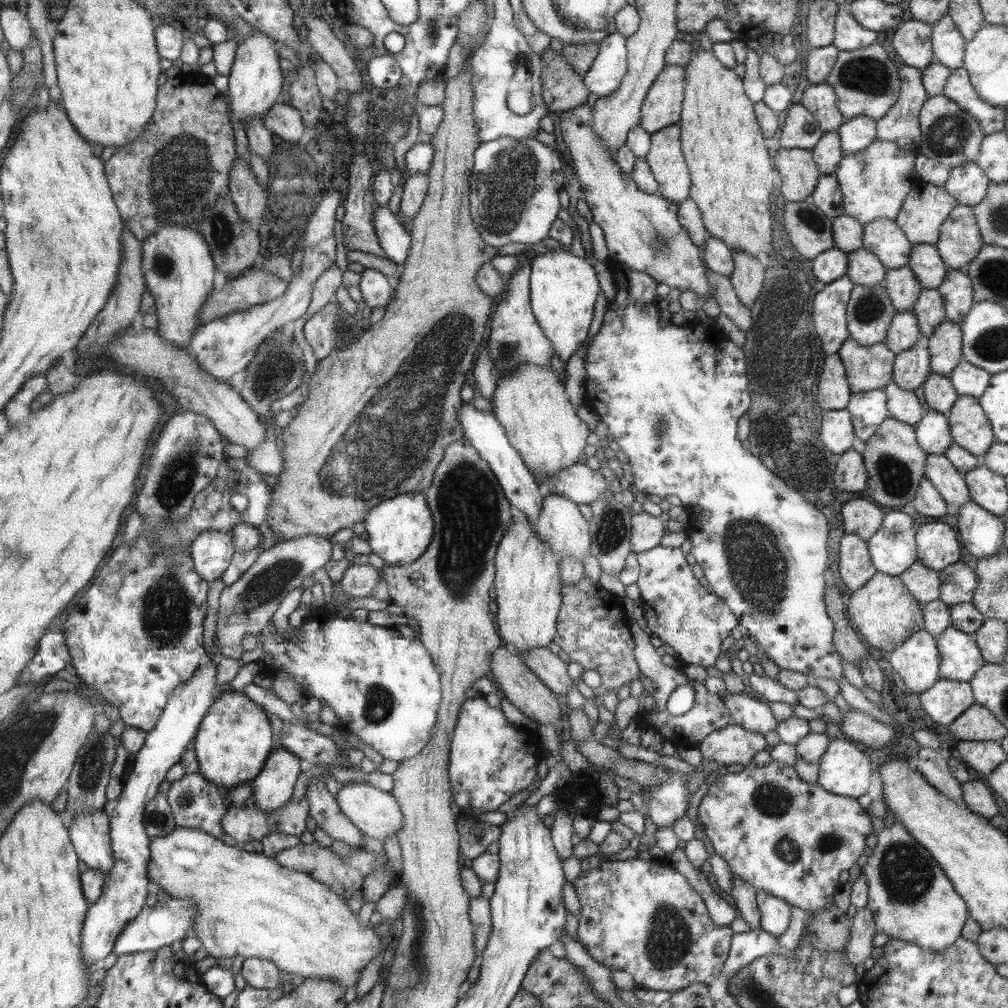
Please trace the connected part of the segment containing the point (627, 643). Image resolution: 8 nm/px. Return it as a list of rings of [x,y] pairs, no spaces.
[[[587,577],[578,582],[563,582],[562,585],[562,608],[558,616],[558,632],[555,634],[555,643],[562,648],[570,657],[572,662],[577,662],[582,666],[583,672],[586,670],[596,670],[600,674],[601,684],[597,688],[591,688],[584,683],[583,678],[577,680],[577,687],[586,699],[601,697],[608,691],[615,688],[619,690],[624,684],[629,684],[632,680],[643,676],[638,670],[638,664],[634,660],[634,639],[630,632],[630,624],[626,622],[626,611],[623,598],[608,591],[599,583],[592,583]]]

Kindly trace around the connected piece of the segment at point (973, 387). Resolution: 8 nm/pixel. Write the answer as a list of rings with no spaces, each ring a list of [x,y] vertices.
[[[959,362],[959,366],[948,377],[959,396],[973,396],[979,399],[989,388],[991,373],[970,362]]]

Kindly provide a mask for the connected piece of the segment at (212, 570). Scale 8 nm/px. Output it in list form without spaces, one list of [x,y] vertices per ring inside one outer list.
[[[205,530],[196,535],[189,549],[195,569],[208,582],[222,578],[237,556],[230,534],[217,530]]]

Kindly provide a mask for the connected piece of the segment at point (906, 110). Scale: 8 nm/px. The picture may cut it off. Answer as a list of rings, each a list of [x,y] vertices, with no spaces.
[[[900,67],[900,79],[903,92],[887,116],[877,121],[878,139],[918,151],[922,141],[919,116],[930,95],[924,87],[923,74],[916,67]]]

